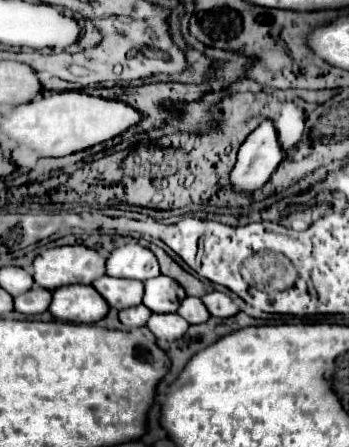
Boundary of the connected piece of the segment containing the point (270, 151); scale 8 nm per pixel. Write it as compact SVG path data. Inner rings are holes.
M263 121L241 145L237 163L229 175L233 191L255 193L261 189L281 161L277 131L271 121Z

